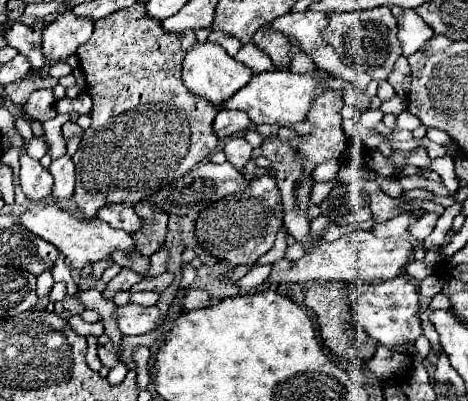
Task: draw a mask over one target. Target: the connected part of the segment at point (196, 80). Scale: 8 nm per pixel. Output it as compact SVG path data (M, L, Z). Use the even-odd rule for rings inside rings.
M195 42L187 50L187 56L185 56L185 62L183 62L183 82L185 82L185 86L193 94L203 96L205 100L209 100L215 106L219 106L227 98L231 98L237 90L241 90L251 80L251 76L253 76L253 72L245 64L237 62L221 46L215 46L211 42Z

